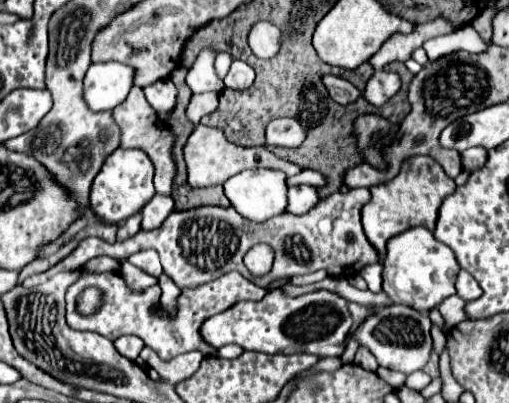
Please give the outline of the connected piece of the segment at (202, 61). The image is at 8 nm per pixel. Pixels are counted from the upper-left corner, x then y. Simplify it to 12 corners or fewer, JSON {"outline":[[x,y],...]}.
{"outline":[[203,50],[189,68],[193,94],[217,92],[223,82],[213,70],[215,54]]}

